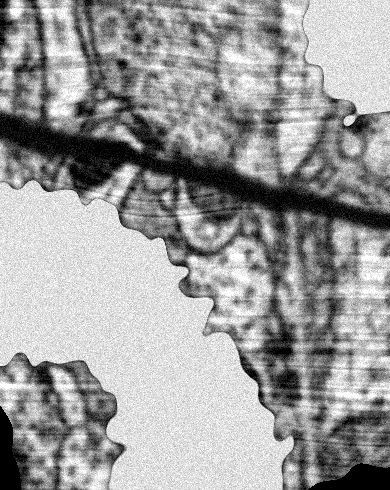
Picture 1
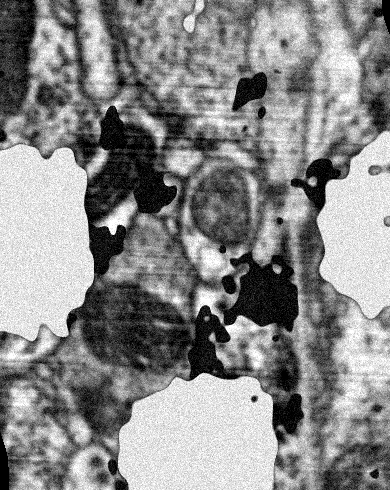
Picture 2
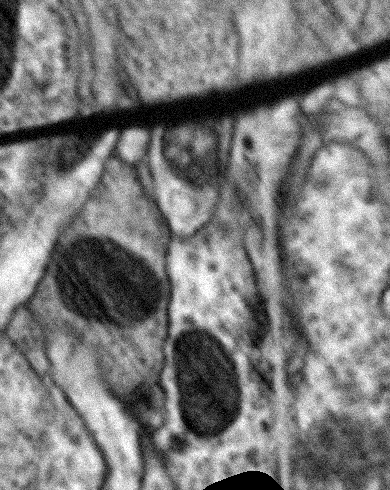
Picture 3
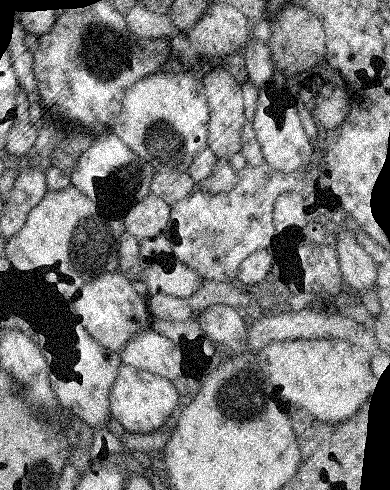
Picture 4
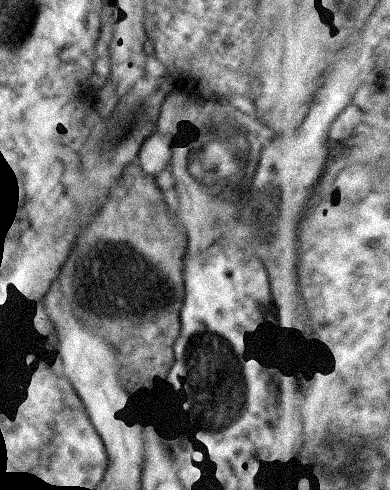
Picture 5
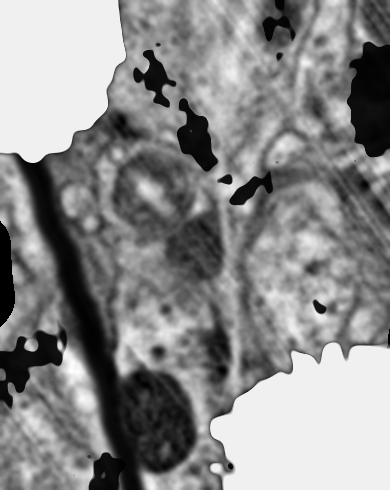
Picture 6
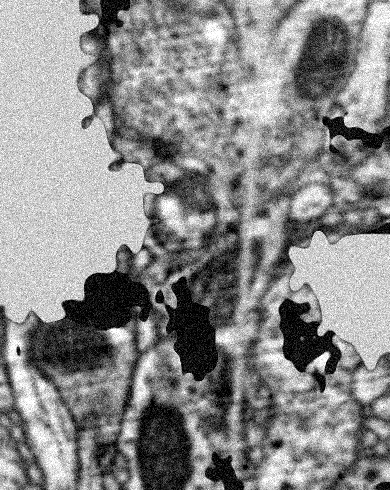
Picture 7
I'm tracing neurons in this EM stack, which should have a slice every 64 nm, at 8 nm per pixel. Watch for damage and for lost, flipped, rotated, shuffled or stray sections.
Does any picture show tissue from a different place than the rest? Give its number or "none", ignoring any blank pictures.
4

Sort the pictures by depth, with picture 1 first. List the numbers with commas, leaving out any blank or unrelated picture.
1, 2, 3, 5, 6, 7

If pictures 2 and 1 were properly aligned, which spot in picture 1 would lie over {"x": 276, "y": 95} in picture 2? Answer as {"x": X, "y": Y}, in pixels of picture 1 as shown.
{"x": 250, "y": 113}

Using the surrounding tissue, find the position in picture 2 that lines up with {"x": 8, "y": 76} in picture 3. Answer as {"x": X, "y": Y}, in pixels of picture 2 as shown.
{"x": 24, "y": 91}

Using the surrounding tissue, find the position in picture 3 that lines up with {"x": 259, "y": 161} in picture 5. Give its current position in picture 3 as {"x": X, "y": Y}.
{"x": 233, "y": 133}

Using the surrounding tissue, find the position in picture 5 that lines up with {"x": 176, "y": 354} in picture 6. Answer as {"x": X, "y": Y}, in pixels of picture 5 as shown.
{"x": 235, "y": 318}

